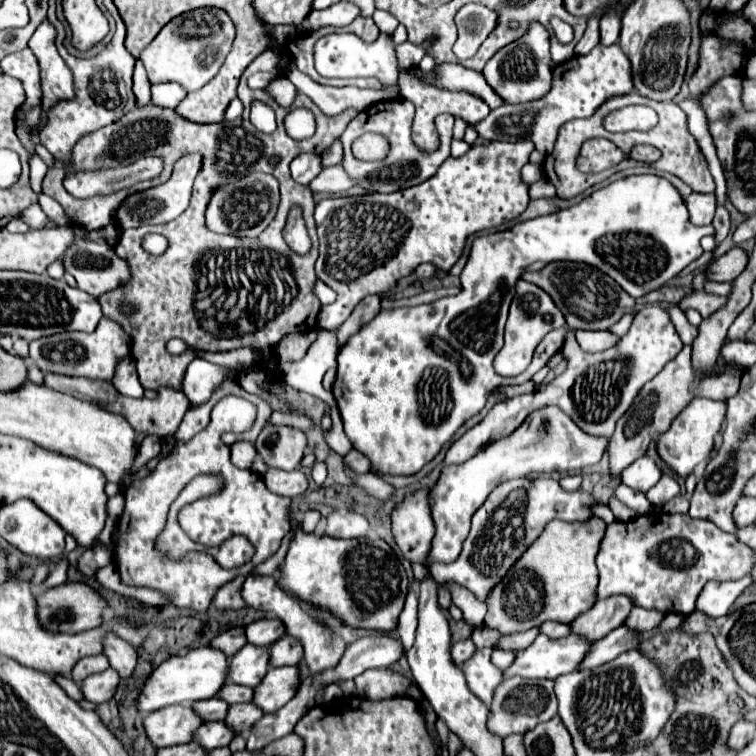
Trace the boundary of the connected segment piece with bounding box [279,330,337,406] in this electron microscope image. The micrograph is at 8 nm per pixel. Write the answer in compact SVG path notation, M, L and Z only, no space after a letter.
M321 330L317 342L309 348L303 360L299 362L283 362L281 364L281 378L289 382L291 388L299 392L313 394L327 402L329 406L335 406L335 398L329 390L323 388L321 380L325 372L333 366L337 366L337 346L335 346L335 332Z

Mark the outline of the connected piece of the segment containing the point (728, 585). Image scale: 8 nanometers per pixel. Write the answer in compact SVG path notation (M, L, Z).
M745 576L735 582L707 582L697 598L697 612L707 614L709 618L719 618L729 612L737 596L751 584L751 576Z

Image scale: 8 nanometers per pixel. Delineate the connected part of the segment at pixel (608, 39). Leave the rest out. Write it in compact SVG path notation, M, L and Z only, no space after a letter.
M617 14L603 16L599 22L599 30L601 30L599 44L603 44L603 46L615 44L619 40L619 28L621 28L621 18Z

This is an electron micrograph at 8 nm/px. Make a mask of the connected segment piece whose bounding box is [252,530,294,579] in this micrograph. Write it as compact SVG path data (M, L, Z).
M290 532L283 538L279 550L271 556L264 563L258 565L253 570L252 574L259 574L263 576L273 576L275 579L279 578L279 566L284 562L289 542L293 539L294 532Z

